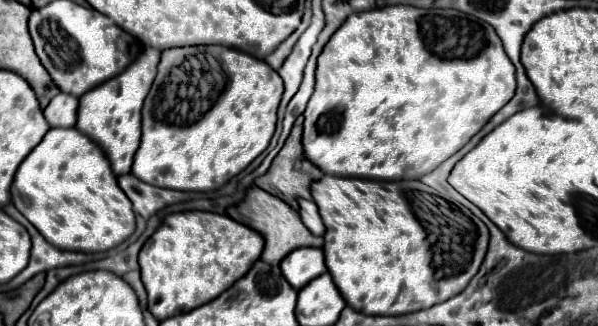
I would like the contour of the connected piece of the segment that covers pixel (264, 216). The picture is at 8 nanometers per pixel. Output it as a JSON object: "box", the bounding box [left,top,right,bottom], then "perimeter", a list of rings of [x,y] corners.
{"box":[225,187,323,265],"perimeter":[[[251,187],[247,191],[247,197],[243,199],[243,203],[235,205],[235,207],[229,207],[225,211],[231,219],[243,223],[243,225],[249,225],[251,229],[259,231],[265,239],[265,249],[261,253],[261,259],[269,265],[279,265],[281,259],[291,253],[293,249],[299,249],[299,247],[321,247],[323,245],[323,237],[315,237],[307,231],[307,227],[301,223],[297,211],[293,211],[287,203],[283,203],[281,199],[257,189],[257,187]]]}

